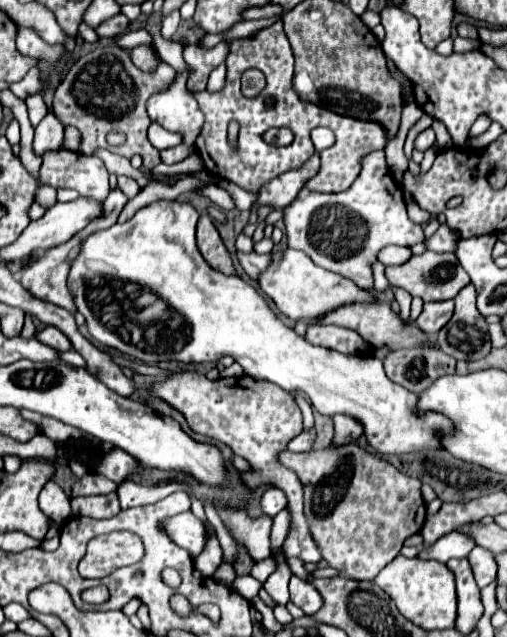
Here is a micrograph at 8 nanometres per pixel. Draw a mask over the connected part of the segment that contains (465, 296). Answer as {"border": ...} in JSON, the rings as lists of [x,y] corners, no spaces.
{"border":[[[465,285],[455,297],[455,313],[439,331],[439,349],[453,359],[479,361],[491,351],[489,327],[475,307],[475,287]]]}

